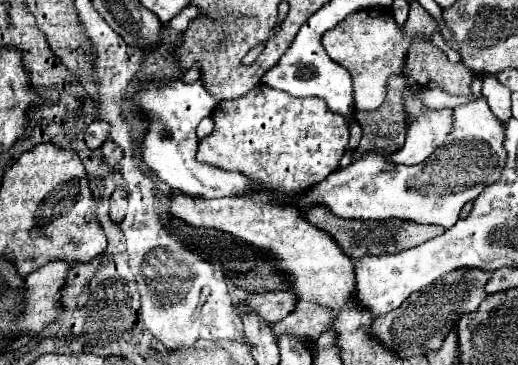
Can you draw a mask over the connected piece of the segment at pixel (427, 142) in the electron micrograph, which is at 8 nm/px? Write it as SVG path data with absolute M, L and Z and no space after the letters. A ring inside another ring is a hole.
M408 86L404 92L404 104L406 104L406 112L410 118L410 128L408 128L406 144L396 154L390 154L390 162L392 164L420 164L444 142L444 136L448 136L452 128L452 110L450 108L442 108L442 110L426 108L420 100L420 90L414 90L412 86Z

